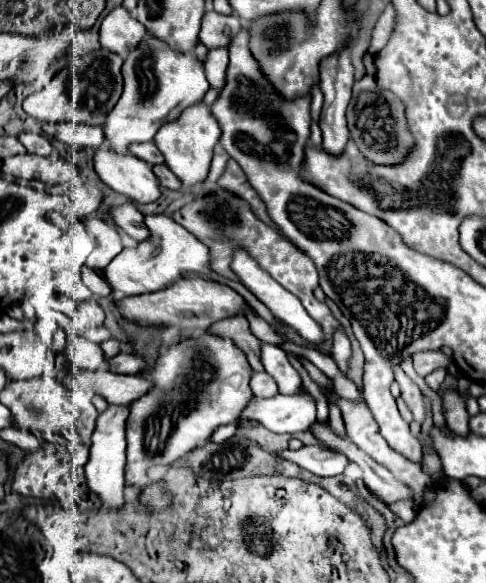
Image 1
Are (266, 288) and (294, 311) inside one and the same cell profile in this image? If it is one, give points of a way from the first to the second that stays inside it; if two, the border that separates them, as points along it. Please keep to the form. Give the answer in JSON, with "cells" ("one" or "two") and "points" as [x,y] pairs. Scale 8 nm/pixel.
{"cells":"one","points":[[278,300]]}

